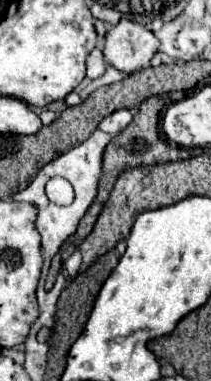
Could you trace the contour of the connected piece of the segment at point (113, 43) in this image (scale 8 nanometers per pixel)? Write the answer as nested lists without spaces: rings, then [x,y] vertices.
[[[121,19],[105,35],[105,61],[119,71],[133,73],[149,67],[151,57],[159,49],[155,33],[145,29],[141,23]]]

